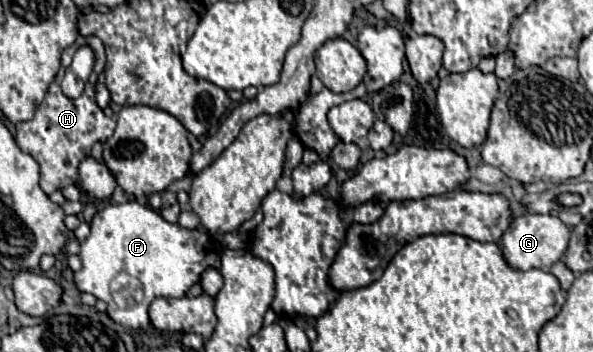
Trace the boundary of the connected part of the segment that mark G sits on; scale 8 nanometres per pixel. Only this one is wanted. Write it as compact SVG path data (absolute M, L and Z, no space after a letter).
M526 213L522 217L514 217L506 233L500 237L498 245L502 249L502 255L506 263L512 269L528 271L528 269L542 269L548 271L556 261L562 259L566 247L570 241L570 229L554 215L534 215Z

